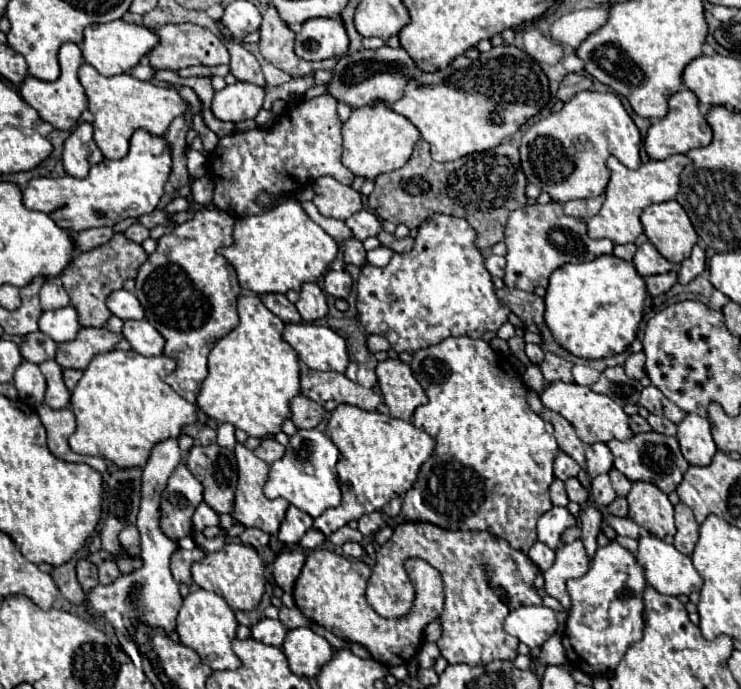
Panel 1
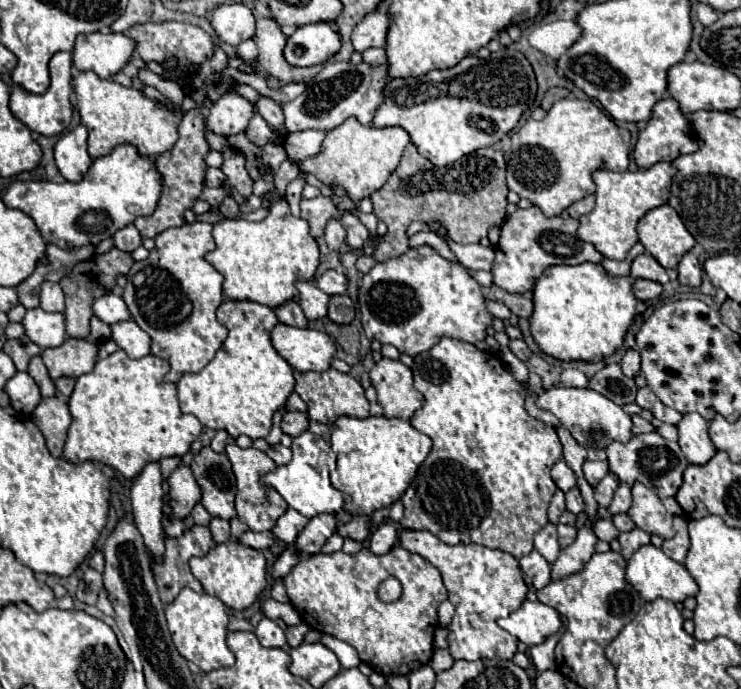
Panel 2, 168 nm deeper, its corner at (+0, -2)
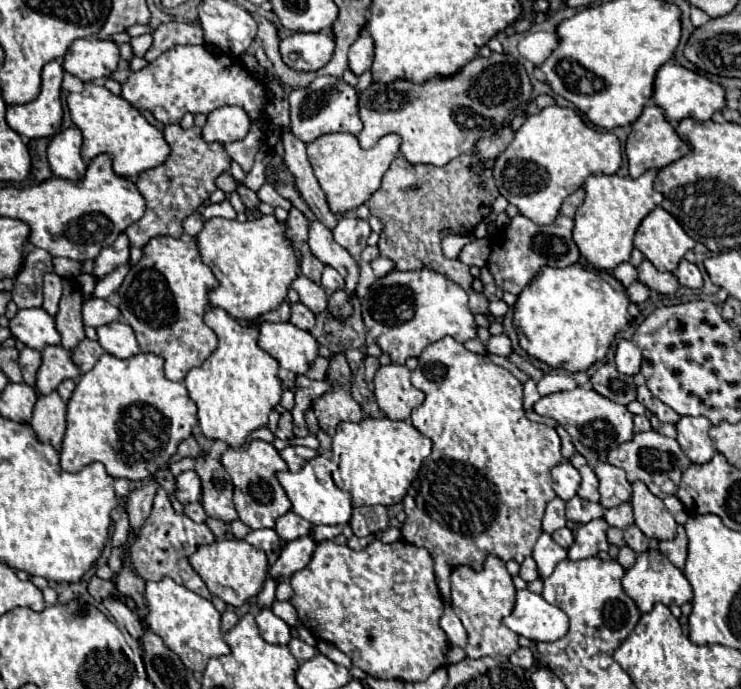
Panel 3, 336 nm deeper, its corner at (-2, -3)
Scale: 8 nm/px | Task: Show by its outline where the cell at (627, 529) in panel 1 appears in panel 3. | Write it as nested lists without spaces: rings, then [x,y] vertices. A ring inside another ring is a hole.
[[[623,545],[623,547],[621,547],[621,551],[619,551],[617,561],[619,561],[625,569],[629,569],[629,567],[635,563],[635,559],[637,559],[637,553],[635,553],[629,545]]]

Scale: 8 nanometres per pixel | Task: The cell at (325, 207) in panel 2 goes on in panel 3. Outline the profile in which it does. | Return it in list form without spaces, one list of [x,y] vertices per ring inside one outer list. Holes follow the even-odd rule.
[[[291,209],[289,211],[289,219],[287,219],[287,223],[289,223],[289,237],[295,241],[295,243],[305,243],[307,241],[307,237],[309,237],[309,219],[299,211],[299,209]]]

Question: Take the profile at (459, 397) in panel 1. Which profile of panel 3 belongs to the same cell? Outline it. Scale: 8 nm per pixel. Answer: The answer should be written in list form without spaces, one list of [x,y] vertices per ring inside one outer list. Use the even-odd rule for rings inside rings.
[[[443,337],[419,355],[419,365],[411,375],[413,387],[425,393],[421,407],[413,409],[413,425],[433,441],[433,451],[423,463],[425,477],[431,485],[433,501],[403,503],[407,519],[401,527],[403,539],[425,547],[435,561],[435,575],[443,601],[451,603],[449,573],[455,565],[479,567],[493,553],[503,561],[523,563],[539,539],[541,519],[547,503],[555,497],[551,469],[563,463],[561,441],[553,427],[529,421],[523,411],[523,385],[507,369],[495,365],[487,355],[467,351],[453,337]]]

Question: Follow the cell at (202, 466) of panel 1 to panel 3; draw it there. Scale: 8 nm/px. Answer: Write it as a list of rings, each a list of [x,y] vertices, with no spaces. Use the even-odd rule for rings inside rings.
[[[203,453],[195,461],[195,473],[199,475],[203,487],[201,505],[205,507],[205,513],[225,523],[235,521],[237,511],[233,507],[233,483],[221,461]]]

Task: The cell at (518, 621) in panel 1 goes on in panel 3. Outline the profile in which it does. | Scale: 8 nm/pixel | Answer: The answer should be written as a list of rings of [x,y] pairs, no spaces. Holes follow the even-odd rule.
[[[529,589],[517,591],[515,609],[503,619],[503,623],[517,635],[535,643],[557,641],[569,629],[567,615],[557,605],[547,603],[541,595],[531,593]]]

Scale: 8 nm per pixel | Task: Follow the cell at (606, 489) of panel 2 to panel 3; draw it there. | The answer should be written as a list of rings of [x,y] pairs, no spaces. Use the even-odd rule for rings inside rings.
[[[609,463],[595,465],[595,473],[599,477],[599,493],[601,493],[601,505],[605,509],[611,509],[619,503],[629,501],[631,497],[631,483],[627,481],[623,469],[613,467]]]

